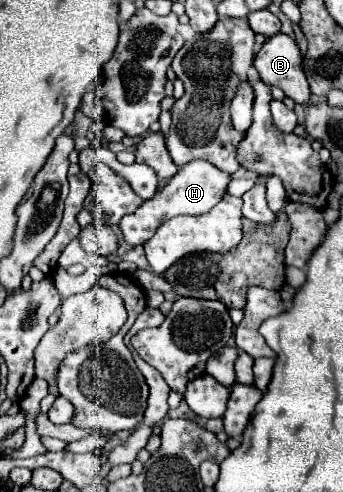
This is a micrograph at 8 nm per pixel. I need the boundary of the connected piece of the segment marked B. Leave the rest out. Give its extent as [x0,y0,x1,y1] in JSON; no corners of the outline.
[254,34,310,104]

